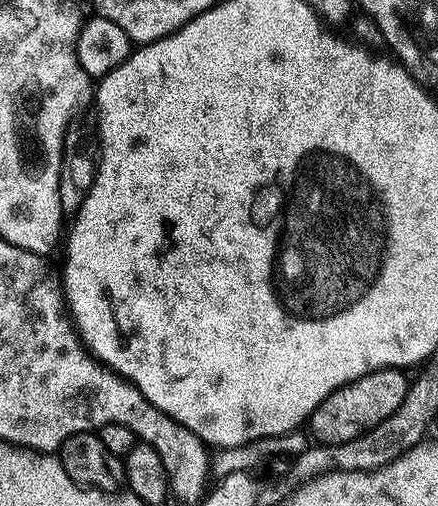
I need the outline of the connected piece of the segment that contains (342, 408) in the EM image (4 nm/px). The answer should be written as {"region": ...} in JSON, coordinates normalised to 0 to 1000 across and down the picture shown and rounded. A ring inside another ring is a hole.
{"region":[[[870,727],[856,735],[831,739],[783,767],[769,767],[708,820],[703,854],[717,862],[728,879],[776,877],[801,874],[817,860],[849,850],[863,838],[886,828],[925,792],[932,765],[932,745],[925,733],[906,727]],[[717,860],[717,862],[715,862]]]}

